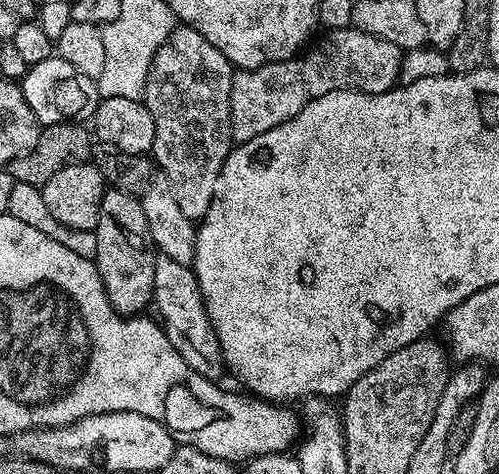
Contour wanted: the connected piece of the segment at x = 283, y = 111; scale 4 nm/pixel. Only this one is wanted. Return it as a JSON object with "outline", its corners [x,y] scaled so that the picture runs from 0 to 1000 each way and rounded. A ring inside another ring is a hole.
{"outline":[[[665,59],[637,95],[615,99],[583,127],[471,150],[461,200],[461,283],[477,304],[497,300],[529,274],[545,274],[601,241],[617,215],[673,190],[762,198],[800,175],[808,103],[729,72],[719,59]]]}

